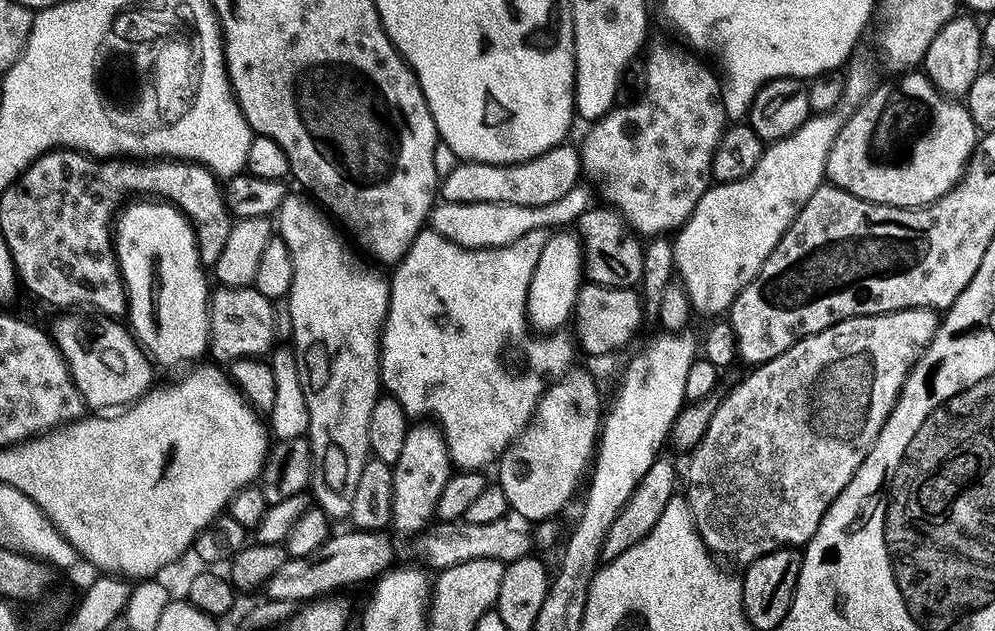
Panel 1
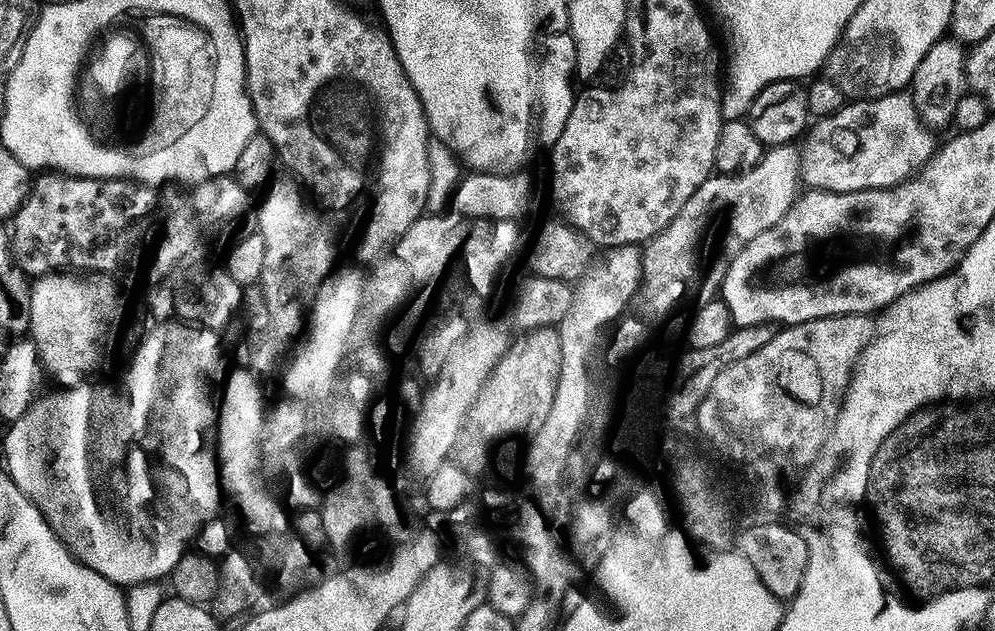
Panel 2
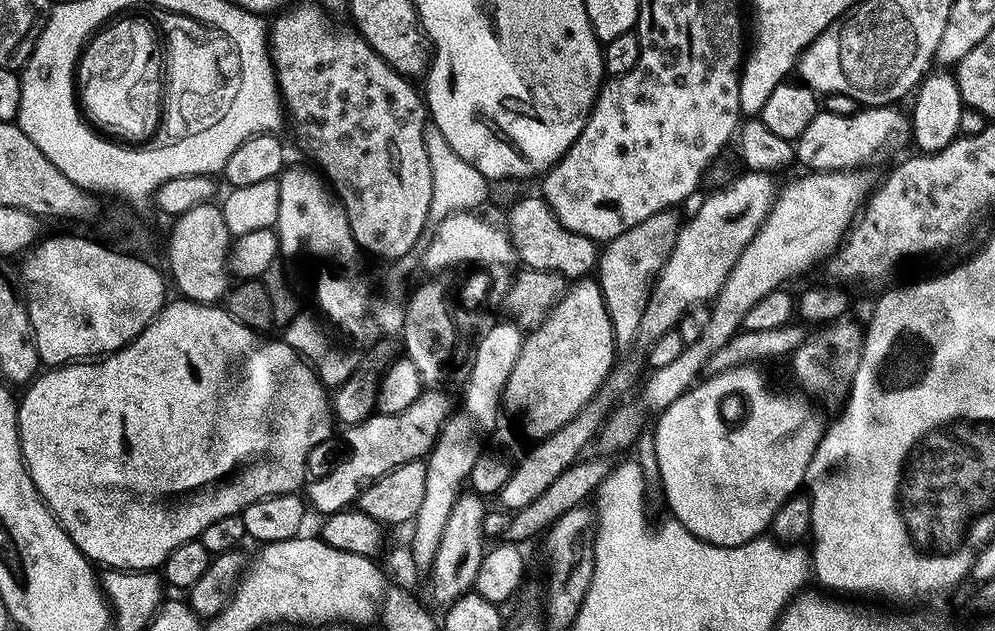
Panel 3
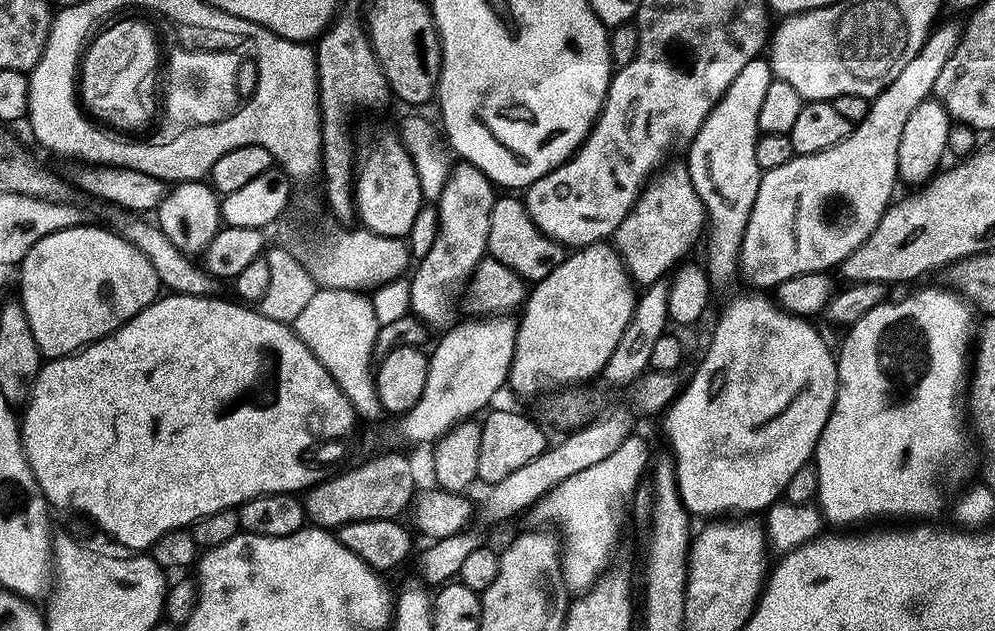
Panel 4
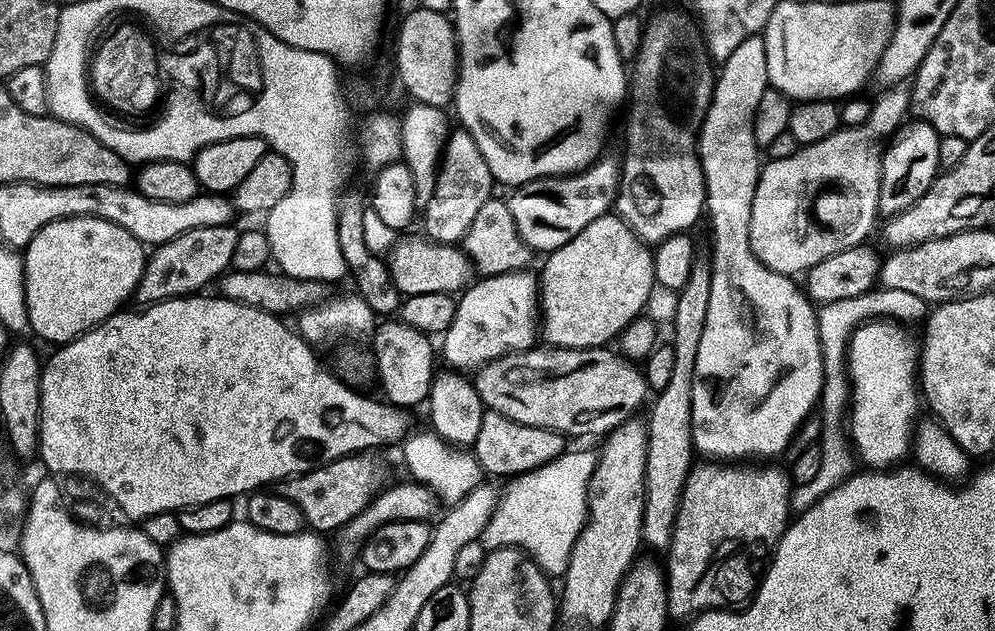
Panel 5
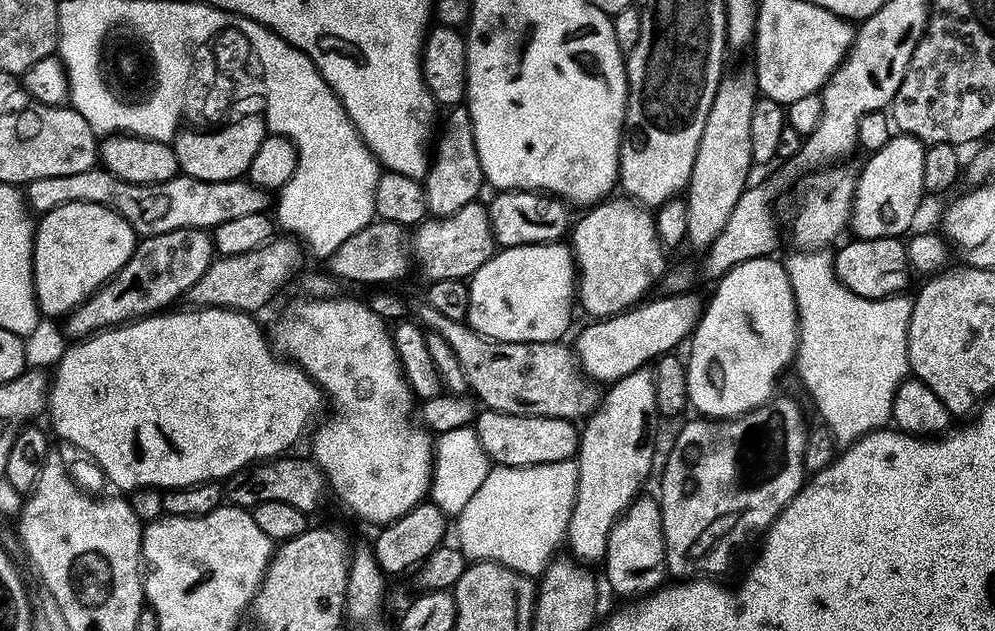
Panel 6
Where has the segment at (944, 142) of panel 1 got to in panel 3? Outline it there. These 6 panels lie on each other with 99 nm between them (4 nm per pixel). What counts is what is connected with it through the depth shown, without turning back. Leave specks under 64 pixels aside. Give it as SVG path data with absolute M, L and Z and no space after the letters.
M864 106L849 116L817 111L806 130L794 142L795 163L801 169L814 172L847 172L860 170L868 164L888 143L908 144L910 120L896 106Z

